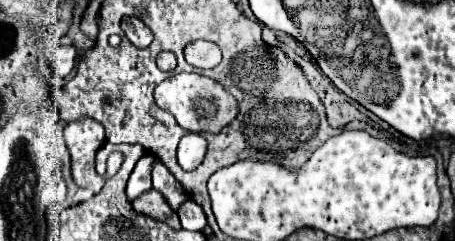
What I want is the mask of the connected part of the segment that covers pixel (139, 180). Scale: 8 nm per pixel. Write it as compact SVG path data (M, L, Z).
M144 154L142 160L136 162L136 166L130 174L130 180L128 180L128 188L126 188L126 194L128 194L130 200L138 198L142 192L152 188L152 164L156 160L158 158L152 156L152 154Z

